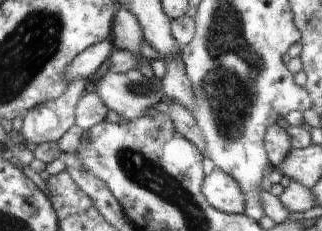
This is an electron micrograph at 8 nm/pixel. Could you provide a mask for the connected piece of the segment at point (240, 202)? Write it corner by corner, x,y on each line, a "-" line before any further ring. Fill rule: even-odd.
219,167
205,175
201,188
207,202
214,209
234,215
245,212
246,200
239,183

